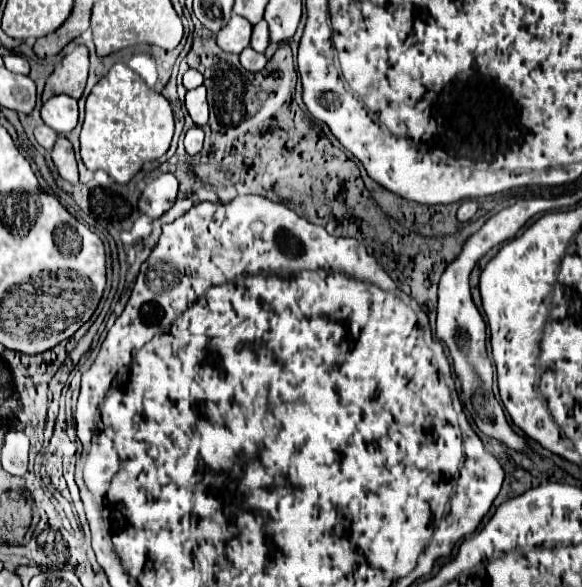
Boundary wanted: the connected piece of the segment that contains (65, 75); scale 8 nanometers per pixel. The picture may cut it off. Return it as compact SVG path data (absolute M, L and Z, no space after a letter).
M77 45L71 53L63 57L63 61L49 75L43 91L43 101L59 93L79 99L85 89L87 71L89 71L89 51L85 45Z

